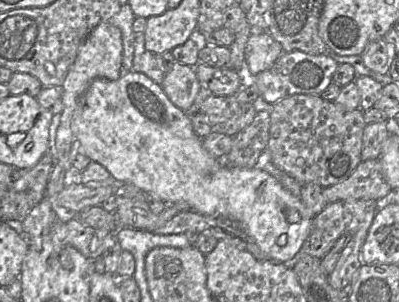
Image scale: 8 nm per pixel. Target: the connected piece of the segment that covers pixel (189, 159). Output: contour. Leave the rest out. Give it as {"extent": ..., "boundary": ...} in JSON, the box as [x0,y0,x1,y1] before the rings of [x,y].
{"extent":[72,71,315,264],"boundary":[[[125,71],[122,76],[115,81],[106,78],[94,79],[81,98],[81,113],[79,116],[74,117],[72,121],[72,131],[75,139],[80,142],[82,148],[84,149],[85,155],[88,156],[91,161],[95,161],[105,167],[113,179],[117,182],[133,184],[144,193],[153,193],[166,203],[166,205],[173,203],[185,203],[190,210],[197,213],[236,221],[271,261],[291,264],[310,234],[312,221],[315,216],[313,216],[312,212],[303,204],[301,197],[294,196],[290,191],[284,188],[277,179],[260,167],[246,169],[229,168],[222,165],[217,158],[211,155],[203,147],[202,138],[194,132],[192,122],[184,111],[170,101],[160,84],[150,79],[144,73]]]}

